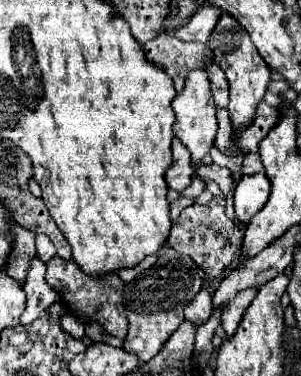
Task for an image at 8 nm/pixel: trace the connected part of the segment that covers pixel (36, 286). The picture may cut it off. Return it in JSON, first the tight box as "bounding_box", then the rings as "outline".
{"bounding_box":[20,256,58,324],"outline":[[[34,256],[30,260],[30,268],[24,280],[24,292],[28,298],[26,298],[26,310],[20,316],[20,324],[32,324],[48,306],[52,306],[58,300],[56,290],[48,286],[44,274],[46,274],[46,264],[38,256]]]}

